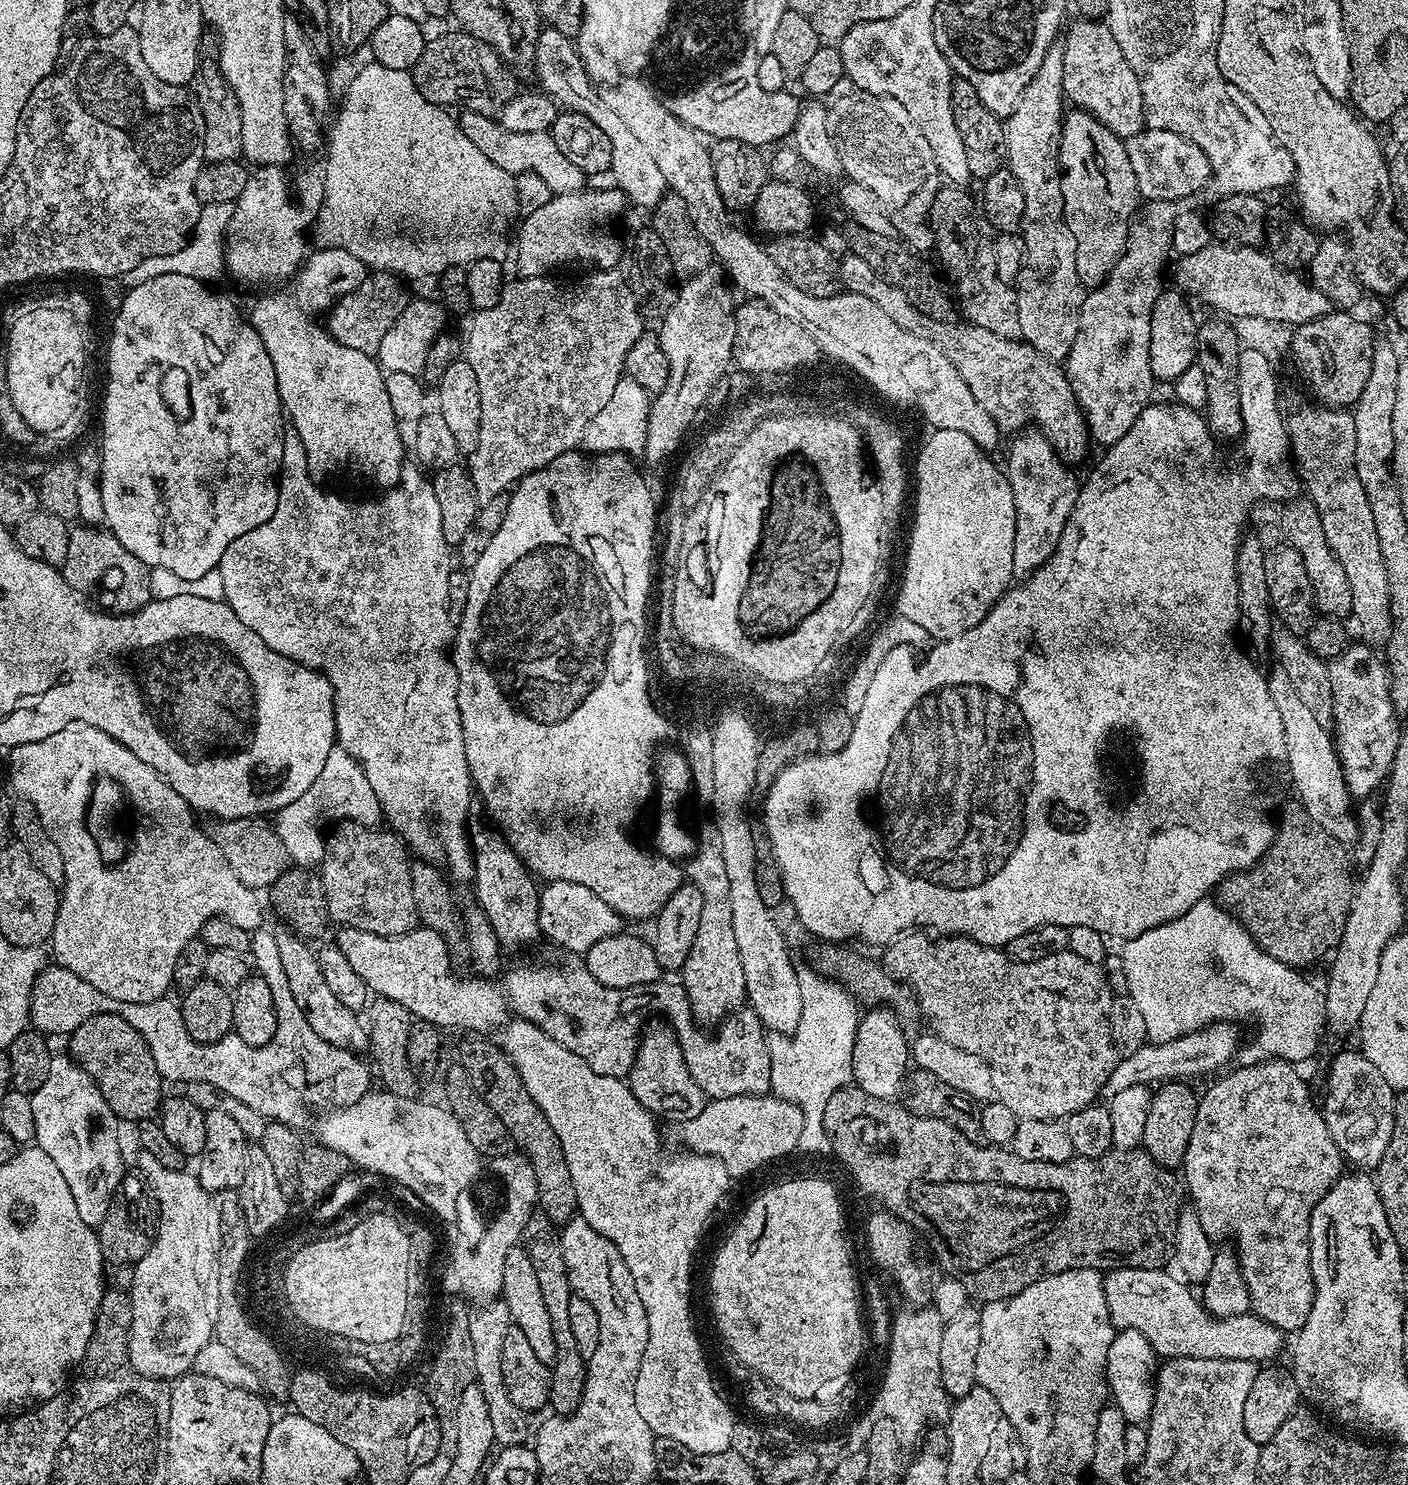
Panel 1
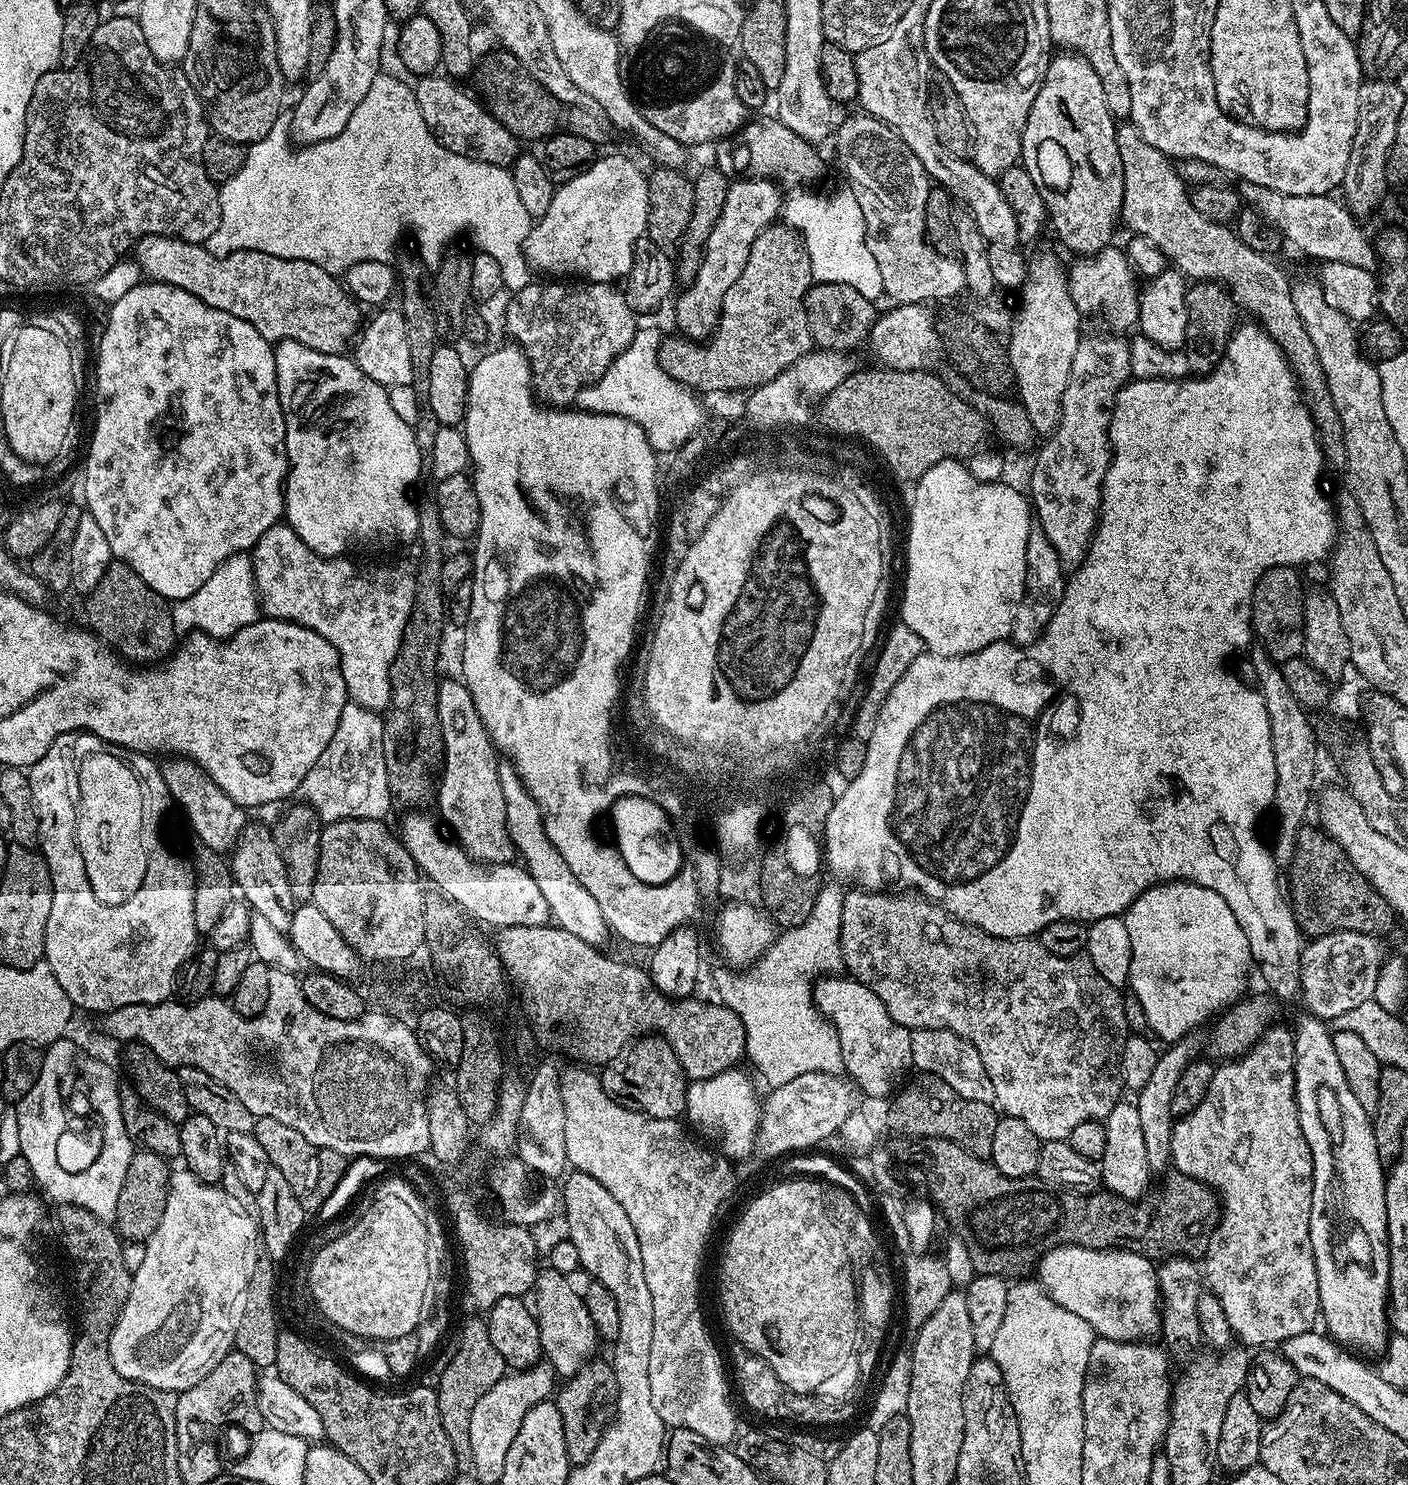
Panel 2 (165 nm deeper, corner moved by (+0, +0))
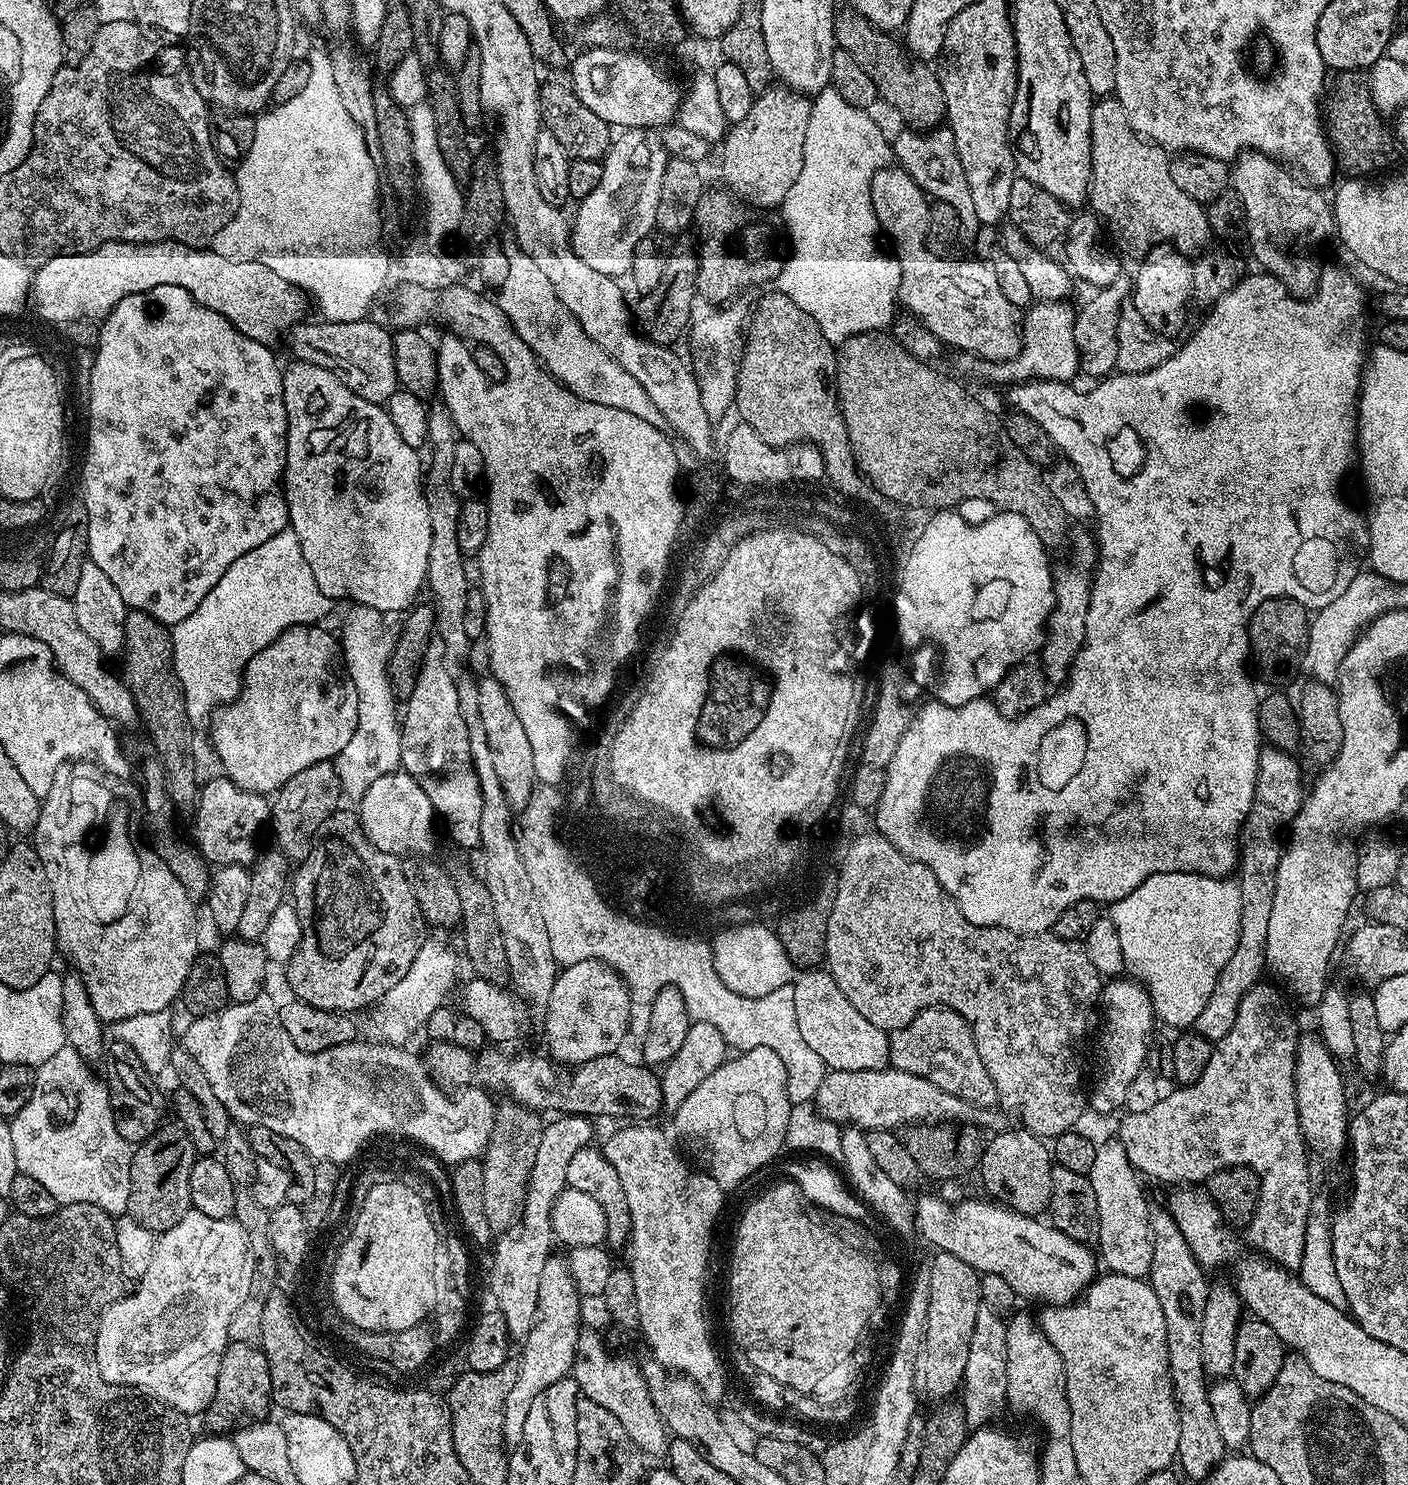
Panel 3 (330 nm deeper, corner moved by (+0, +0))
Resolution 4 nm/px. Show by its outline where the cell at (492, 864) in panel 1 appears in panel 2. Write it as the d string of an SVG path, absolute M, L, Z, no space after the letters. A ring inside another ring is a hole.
M441 679L436 689L443 759L438 769L434 800L440 803L441 814L452 827L455 843L464 848L468 856L485 866L511 864L517 855L514 842L506 830L506 798L502 798L502 782L498 782L498 766L501 763L498 749L480 720L470 690L463 679L455 679Z

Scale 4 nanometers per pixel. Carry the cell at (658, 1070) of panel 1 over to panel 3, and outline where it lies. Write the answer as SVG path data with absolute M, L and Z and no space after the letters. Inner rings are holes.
M435 1042L427 1045L426 1067L433 1077L441 1085L453 1084L453 1089L482 1088L489 1094L505 1092L505 1097L520 1103L533 1112L543 1113L544 1108L553 1108L556 1114L571 1114L573 1116L632 1116L628 1118L652 1118L656 1111L662 1108L662 1090L660 1089L660 1077L651 1067L643 1063L631 1064L623 1060L623 1055L613 1054L610 1056L599 1056L585 1064L575 1065L571 1069L561 1070L547 1055L541 1056L507 1056L504 1050L497 1050L488 1046L483 1050L468 1052L462 1046L450 1046L449 1044L437 1044Z

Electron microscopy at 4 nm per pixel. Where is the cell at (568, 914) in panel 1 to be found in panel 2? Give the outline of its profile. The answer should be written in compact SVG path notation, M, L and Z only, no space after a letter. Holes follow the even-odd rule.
M408 810L405 812L408 813L405 814L400 828L398 827L398 835L406 846L410 858L414 858L416 867L420 869L421 873L429 881L432 879L437 884L433 885L449 900L453 900L462 911L468 913L473 921L479 922L481 925L489 924L492 930L499 930L506 926L542 926L549 923L550 913L546 904L546 894L542 894L538 882L534 882L534 878L530 878L527 868L516 862L485 866L480 861L468 856L466 850L449 839L447 835L444 837L436 829L435 822L424 813L424 810Z

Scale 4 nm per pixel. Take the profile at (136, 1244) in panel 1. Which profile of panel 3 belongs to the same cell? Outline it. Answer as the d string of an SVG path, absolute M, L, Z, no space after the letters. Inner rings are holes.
M165 1122L141 1144L135 1145L130 1162L130 1196L127 1215L145 1230L159 1234L170 1230L192 1208L190 1202L190 1170L198 1159L196 1147L179 1122Z

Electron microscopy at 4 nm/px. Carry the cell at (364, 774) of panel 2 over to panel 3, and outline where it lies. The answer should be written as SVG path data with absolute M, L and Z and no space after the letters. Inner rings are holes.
M352 604L349 609L338 639L344 649L344 668L358 690L358 726L354 726L354 735L342 746L334 763L341 793L345 797L359 798L370 790L375 779L400 768L401 721L398 708L396 712L398 698L388 680L388 659L396 645L393 629L388 629L385 613L374 610L374 606Z

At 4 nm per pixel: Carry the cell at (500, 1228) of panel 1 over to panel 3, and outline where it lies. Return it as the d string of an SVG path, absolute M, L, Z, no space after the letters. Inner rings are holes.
M597 960L570 964L559 969L554 990L550 990L550 1002L543 1009L544 1036L548 1039L547 1055L557 1065L575 1066L585 1064L599 1056L610 1056L621 1051L620 1043L628 1032L628 1019L632 1016L634 997L628 991L624 979L610 966Z

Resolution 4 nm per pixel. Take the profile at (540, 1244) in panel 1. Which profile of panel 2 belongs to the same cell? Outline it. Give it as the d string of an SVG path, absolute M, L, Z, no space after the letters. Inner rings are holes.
M589 1362L582 1370L567 1377L554 1396L558 1414L562 1414L562 1430L566 1430L568 1459L573 1465L586 1462L590 1454L594 1454L616 1411L616 1375L612 1373L612 1365L596 1363Z

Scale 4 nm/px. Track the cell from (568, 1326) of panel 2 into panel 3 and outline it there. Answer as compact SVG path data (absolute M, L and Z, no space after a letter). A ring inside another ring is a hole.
M584 1330L578 1338L570 1376L580 1388L583 1399L598 1402L598 1406L610 1410L610 1414L614 1414L614 1418L622 1422L626 1434L630 1434L630 1439L638 1445L641 1452L649 1457L663 1457L667 1453L670 1433L650 1398L650 1390L646 1386L646 1378L639 1363L635 1364L628 1356L615 1356L608 1352L598 1333Z

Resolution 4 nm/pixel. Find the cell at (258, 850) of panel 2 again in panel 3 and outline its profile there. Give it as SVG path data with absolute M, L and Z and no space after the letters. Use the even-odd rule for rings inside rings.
M223 774L213 780L206 779L199 789L198 803L195 805L196 821L192 824L194 847L209 865L243 864L251 865L258 855L256 835L260 827L270 820L270 800L267 795L242 790L234 781Z

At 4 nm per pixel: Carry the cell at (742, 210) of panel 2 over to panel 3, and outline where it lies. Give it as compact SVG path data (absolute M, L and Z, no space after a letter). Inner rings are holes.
M770 86L753 99L750 110L742 122L727 129L728 137L724 140L724 180L729 192L737 201L756 208L776 208L783 205L790 186L798 179L802 171L802 154L806 146L806 126L810 122L812 105L807 95L787 86Z

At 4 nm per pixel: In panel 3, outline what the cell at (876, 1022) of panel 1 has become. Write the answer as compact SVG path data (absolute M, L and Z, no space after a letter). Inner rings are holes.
M815 968L801 971L794 986L794 1007L798 1030L805 1039L806 1046L822 1058L825 1067L831 1071L879 1070L889 1065L889 1033L874 1026L868 1019L857 1012L848 998L842 994L838 984L827 969Z

